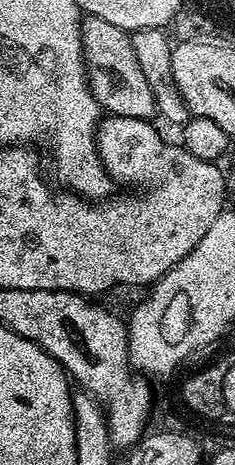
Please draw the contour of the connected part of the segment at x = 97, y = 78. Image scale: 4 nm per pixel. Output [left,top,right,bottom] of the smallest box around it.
[81,16,157,119]

